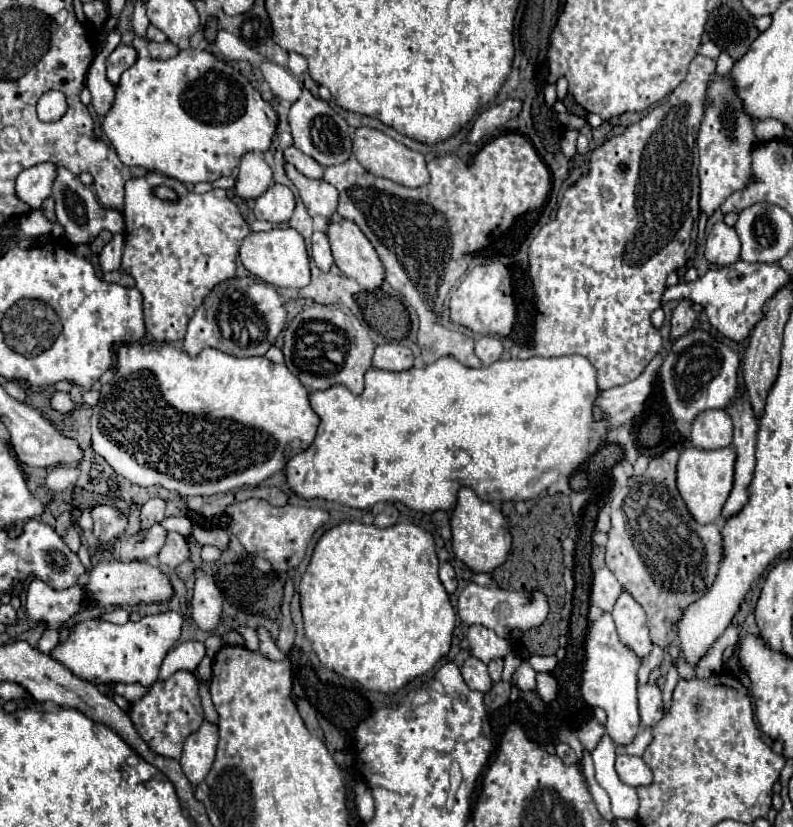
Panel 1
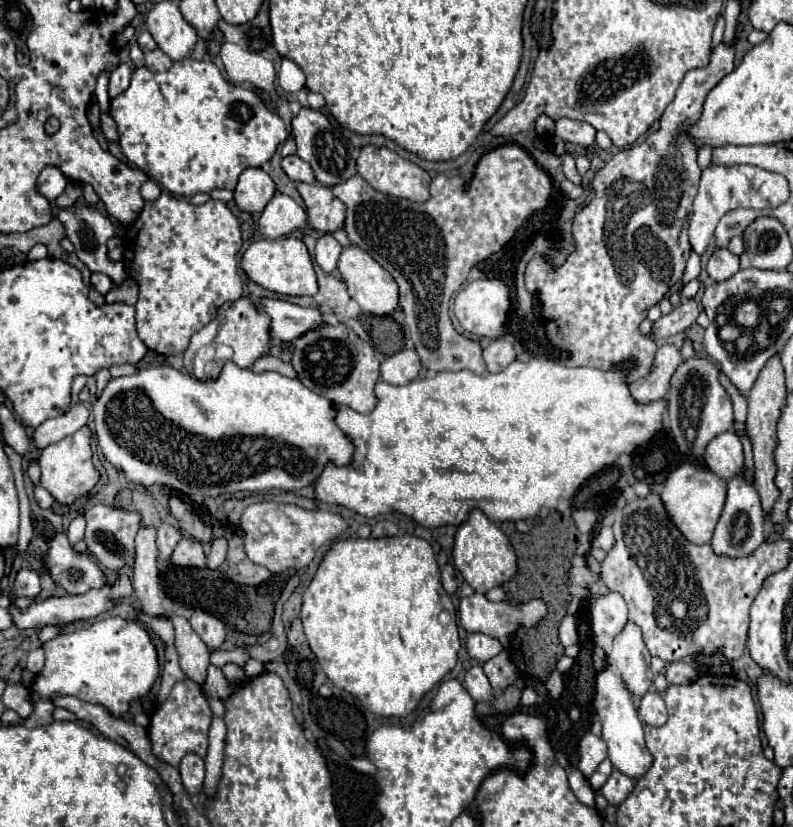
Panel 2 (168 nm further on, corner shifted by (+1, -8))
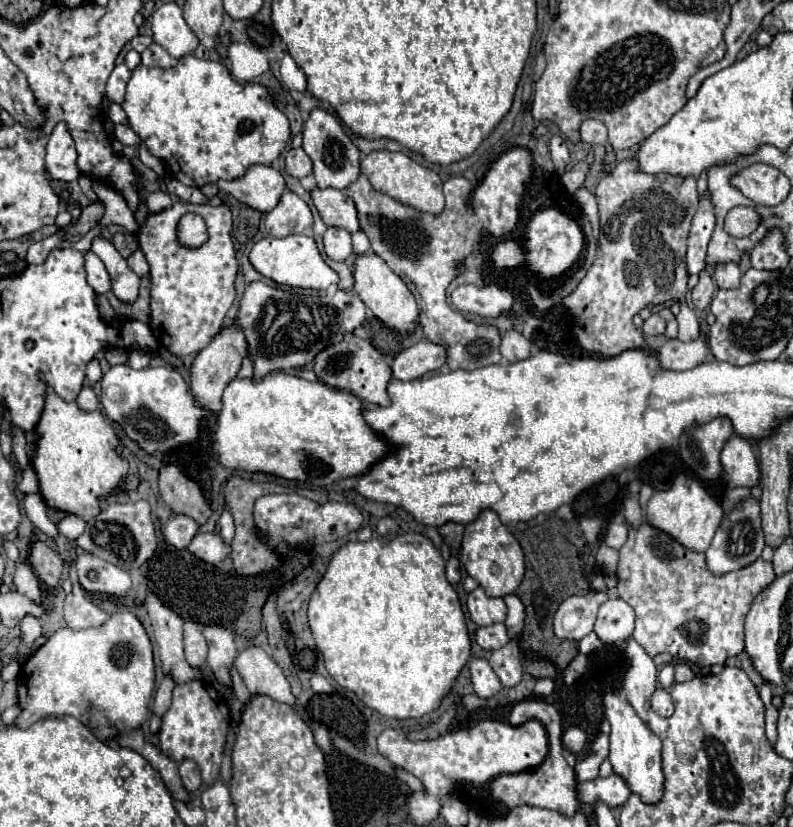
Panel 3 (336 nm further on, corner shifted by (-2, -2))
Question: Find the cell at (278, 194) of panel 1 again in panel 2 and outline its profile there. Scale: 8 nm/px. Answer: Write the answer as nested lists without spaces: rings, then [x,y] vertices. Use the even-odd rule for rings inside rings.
[[[277,192],[271,202],[265,206],[261,218],[259,218],[259,230],[265,238],[279,240],[293,230],[305,228],[307,216],[305,210],[289,196]]]

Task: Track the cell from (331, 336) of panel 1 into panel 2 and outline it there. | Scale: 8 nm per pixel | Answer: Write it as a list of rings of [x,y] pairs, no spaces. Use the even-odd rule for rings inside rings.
[[[345,324],[323,326],[311,330],[293,342],[293,368],[303,382],[315,394],[329,398],[339,408],[353,408],[361,414],[369,414],[377,406],[375,384],[379,380],[381,358],[371,342],[361,340]]]

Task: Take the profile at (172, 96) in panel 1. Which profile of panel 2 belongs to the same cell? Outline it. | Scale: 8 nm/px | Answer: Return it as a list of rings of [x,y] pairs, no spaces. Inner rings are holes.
[[[191,56],[177,60],[165,72],[153,72],[145,66],[135,68],[129,88],[111,100],[111,116],[119,128],[119,146],[129,162],[171,194],[187,198],[215,188],[235,190],[237,178],[245,168],[263,166],[273,158],[277,146],[287,140],[283,120],[269,112],[255,92],[227,82],[213,62],[193,60]]]

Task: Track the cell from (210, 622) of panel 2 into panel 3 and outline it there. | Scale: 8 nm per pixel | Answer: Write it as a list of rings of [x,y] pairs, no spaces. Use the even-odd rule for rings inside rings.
[[[204,626],[204,638],[208,642],[208,666],[218,676],[218,680],[230,684],[228,670],[236,658],[234,632],[224,626]]]

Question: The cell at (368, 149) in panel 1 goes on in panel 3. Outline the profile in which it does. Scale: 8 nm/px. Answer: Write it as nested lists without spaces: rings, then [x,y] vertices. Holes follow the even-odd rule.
[[[372,150],[370,154],[366,154],[360,160],[360,168],[366,174],[366,178],[372,182],[372,186],[392,198],[396,198],[398,202],[404,202],[408,206],[416,206],[418,210],[424,212],[432,212],[438,214],[444,208],[444,194],[442,194],[442,180],[440,176],[426,168],[420,166],[418,162],[414,162],[412,158],[408,158],[402,152],[390,152],[390,150]]]

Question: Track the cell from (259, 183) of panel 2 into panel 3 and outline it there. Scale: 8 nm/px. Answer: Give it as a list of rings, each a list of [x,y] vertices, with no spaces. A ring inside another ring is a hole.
[[[264,164],[250,166],[242,178],[236,178],[232,182],[220,180],[218,186],[242,204],[248,204],[260,212],[272,210],[280,200],[280,194],[286,190],[282,174]]]

